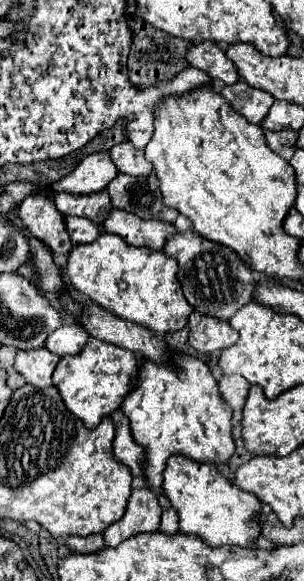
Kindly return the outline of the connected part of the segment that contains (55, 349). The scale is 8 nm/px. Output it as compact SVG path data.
M62 325L46 339L46 349L52 353L64 357L64 355L76 355L82 351L82 347L88 343L90 335L78 325Z

